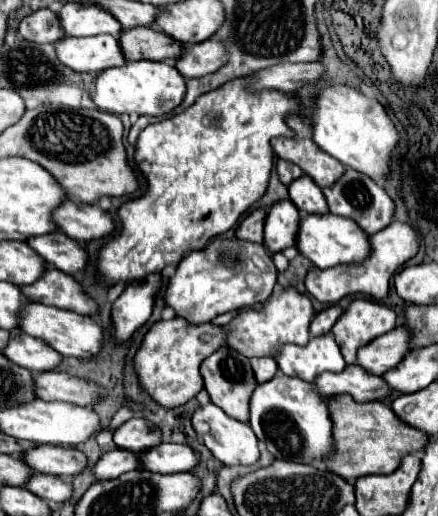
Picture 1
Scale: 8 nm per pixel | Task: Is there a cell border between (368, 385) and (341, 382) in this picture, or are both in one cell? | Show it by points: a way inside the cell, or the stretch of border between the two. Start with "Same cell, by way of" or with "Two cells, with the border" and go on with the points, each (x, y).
Same cell, by way of (355, 379)

